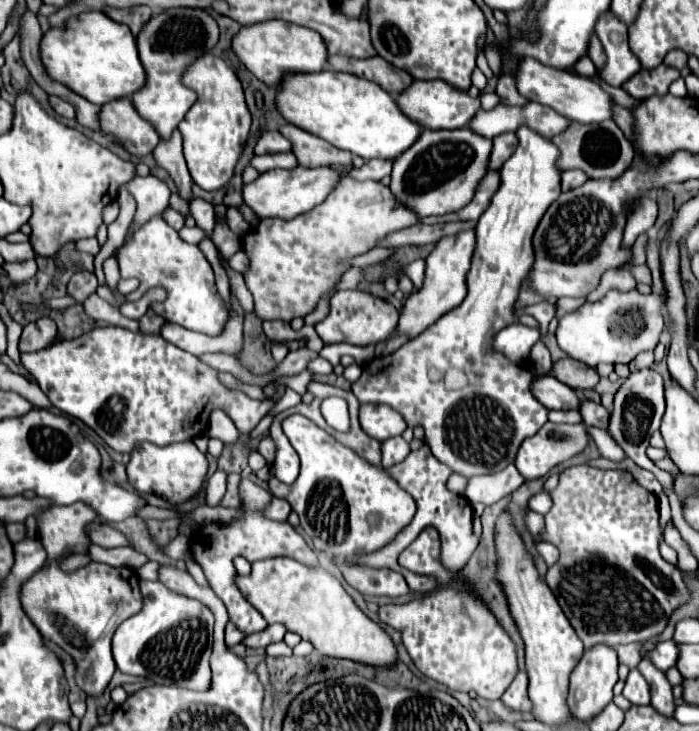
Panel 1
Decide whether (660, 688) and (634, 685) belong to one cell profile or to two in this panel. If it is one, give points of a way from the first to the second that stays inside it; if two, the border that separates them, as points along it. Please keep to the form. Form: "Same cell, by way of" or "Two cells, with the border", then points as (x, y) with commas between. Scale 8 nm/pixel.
Two cells, with the border (635, 665), (638, 668), (638, 671), (643, 675), (643, 678), (647, 681), (648, 687), (650, 688), (650, 705)

